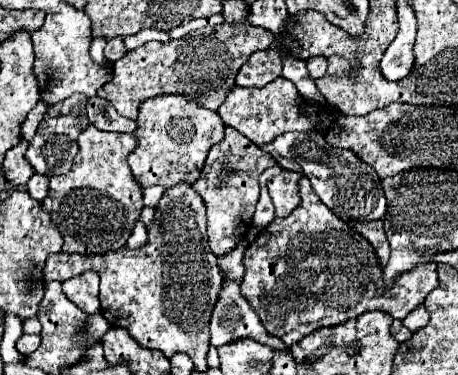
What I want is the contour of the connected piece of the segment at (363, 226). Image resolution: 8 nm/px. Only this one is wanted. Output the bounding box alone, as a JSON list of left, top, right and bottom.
[356,220,390,266]

